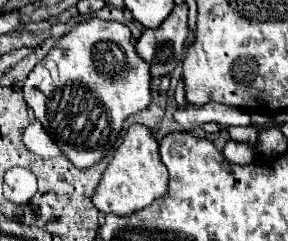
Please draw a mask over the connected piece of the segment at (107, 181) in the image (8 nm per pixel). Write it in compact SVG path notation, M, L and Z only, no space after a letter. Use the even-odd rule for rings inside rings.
M132 124L124 142L116 150L112 162L102 174L102 180L94 194L94 206L104 214L128 216L136 210L150 206L158 196L164 196L168 188L168 172L158 156L158 140L144 124Z

